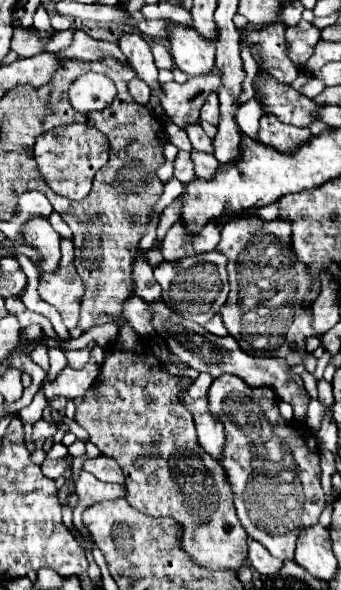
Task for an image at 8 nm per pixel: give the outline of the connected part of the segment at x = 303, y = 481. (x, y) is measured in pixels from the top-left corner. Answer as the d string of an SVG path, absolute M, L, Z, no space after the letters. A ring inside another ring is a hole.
M225 374L219 376L209 392L209 410L221 416L223 410L223 424L227 436L227 456L223 456L221 466L225 468L227 480L235 494L235 508L237 516L247 530L251 540L261 542L275 558L293 560L295 554L295 540L301 528L311 526L319 520L319 514L325 508L325 496L321 488L321 466L319 466L319 444L317 438L311 434L307 424L303 422L287 422L279 414L275 394L265 394L263 390L253 390L245 386L241 378Z

